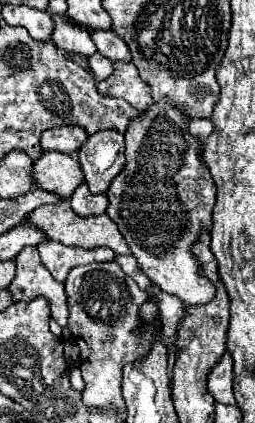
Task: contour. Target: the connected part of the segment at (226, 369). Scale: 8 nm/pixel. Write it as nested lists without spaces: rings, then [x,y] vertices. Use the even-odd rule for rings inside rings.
[[[224,351],[218,365],[212,369],[208,377],[208,391],[218,403],[236,405],[236,399],[232,395],[232,357],[228,351]]]

